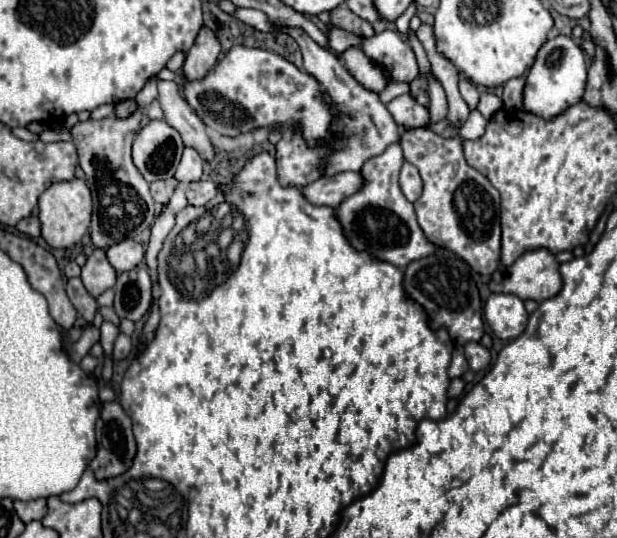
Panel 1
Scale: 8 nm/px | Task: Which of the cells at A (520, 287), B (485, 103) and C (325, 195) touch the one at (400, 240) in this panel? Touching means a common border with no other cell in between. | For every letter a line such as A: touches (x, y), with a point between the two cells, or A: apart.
A: apart
B: apart
C: touches (354, 192)

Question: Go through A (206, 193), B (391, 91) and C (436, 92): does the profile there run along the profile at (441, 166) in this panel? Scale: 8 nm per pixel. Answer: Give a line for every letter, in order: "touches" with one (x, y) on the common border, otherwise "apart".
A: apart
B: touches (396, 96)
C: touches (429, 118)

